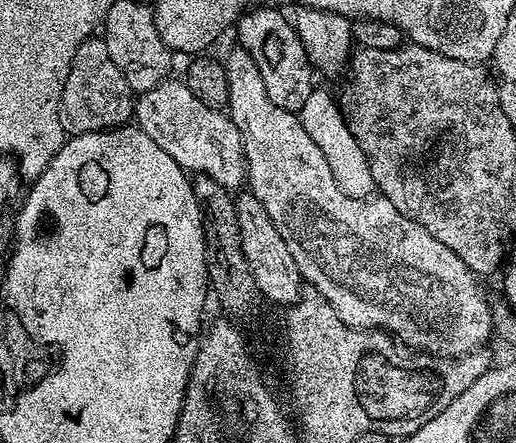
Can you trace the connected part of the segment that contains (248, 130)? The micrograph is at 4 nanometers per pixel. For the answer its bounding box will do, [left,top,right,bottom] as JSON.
[224,45,494,357]

